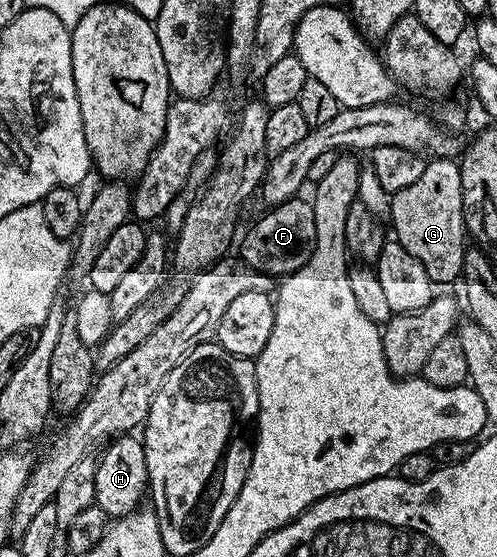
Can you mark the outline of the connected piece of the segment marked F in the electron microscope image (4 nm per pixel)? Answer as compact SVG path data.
M296 197L284 203L274 204L243 235L243 244L237 251L242 259L254 269L272 277L292 275L309 257L317 241L317 221L310 202L303 197Z

